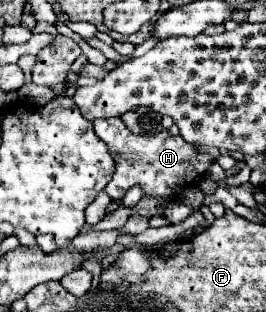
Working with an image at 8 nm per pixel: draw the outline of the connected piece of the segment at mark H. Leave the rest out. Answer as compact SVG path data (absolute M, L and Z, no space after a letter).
M121 117L95 119L93 129L95 135L109 147L109 153L115 161L113 179L105 187L111 199L121 199L133 185L141 185L147 195L177 199L177 191L189 185L197 185L197 181L213 163L213 157L197 153L197 147L185 143L181 135L171 137L167 131L161 131L157 135L135 135L125 127Z

